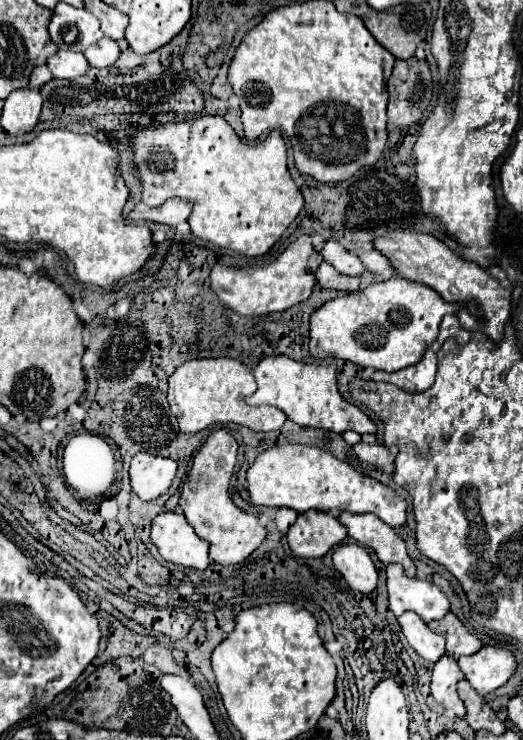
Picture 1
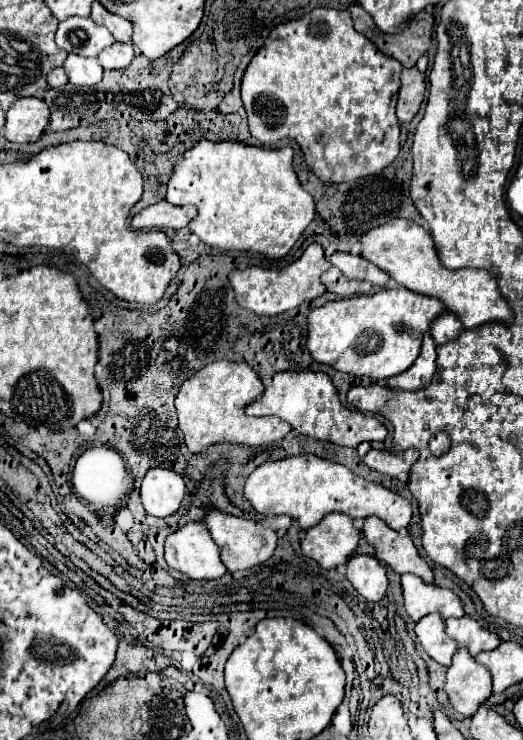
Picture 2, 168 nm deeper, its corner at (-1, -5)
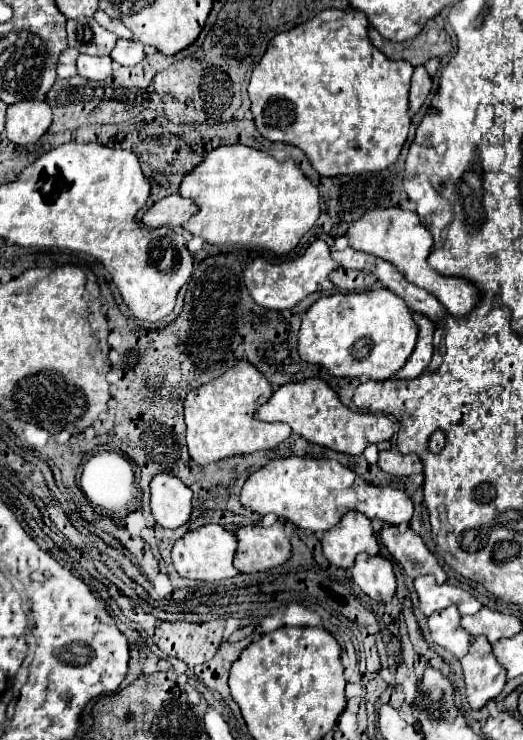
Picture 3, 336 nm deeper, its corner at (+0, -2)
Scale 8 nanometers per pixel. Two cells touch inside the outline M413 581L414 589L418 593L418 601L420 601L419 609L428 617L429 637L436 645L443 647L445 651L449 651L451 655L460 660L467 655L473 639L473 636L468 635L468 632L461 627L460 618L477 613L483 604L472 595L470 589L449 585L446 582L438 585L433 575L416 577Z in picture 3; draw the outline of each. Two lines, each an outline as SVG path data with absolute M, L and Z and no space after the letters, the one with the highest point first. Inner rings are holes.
M423 575L413 580L414 589L418 593L420 601L419 609L426 617L433 611L443 610L448 606L457 606L461 616L473 615L480 611L482 603L471 593L470 589L464 589L453 584L436 584L433 575Z
M455 605L433 611L428 616L429 637L436 645L443 647L459 660L467 655L473 639L473 636L468 635L461 627L460 618L461 615Z

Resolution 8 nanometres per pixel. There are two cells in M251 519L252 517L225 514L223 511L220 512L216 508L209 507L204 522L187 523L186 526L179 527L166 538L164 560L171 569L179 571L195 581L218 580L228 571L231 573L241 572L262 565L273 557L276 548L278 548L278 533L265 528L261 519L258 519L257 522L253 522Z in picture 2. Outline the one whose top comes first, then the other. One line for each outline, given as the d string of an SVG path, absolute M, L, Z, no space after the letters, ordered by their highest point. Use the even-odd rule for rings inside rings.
M209 507L204 519L207 529L214 542L221 547L221 560L225 563L229 572L241 572L253 569L254 566L262 565L273 557L278 548L278 533L265 528L261 519L257 522L251 520L252 517L238 517L232 514L225 514L223 511Z
M204 522L187 523L166 538L164 560L171 569L195 581L218 580L228 572L221 560L221 547L214 542Z

